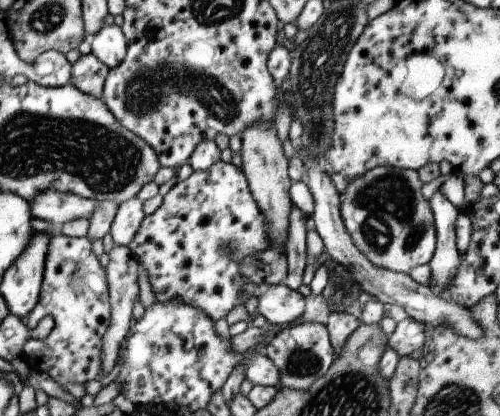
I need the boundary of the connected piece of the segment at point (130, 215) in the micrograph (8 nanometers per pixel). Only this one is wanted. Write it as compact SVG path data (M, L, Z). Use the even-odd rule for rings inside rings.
M137 196L118 204L112 224L111 240L115 246L127 246L143 219L142 203Z

